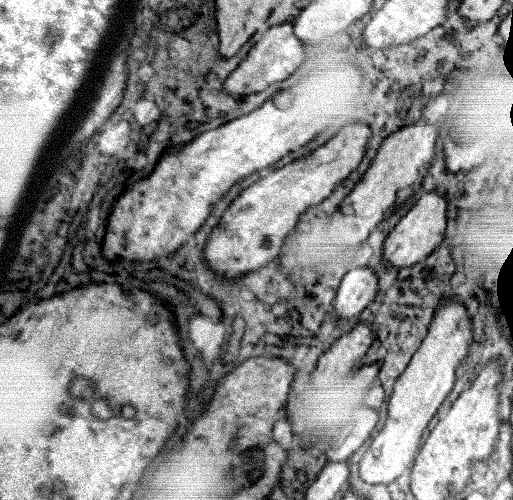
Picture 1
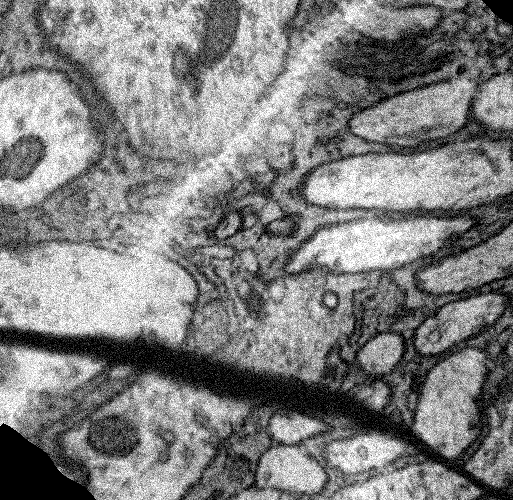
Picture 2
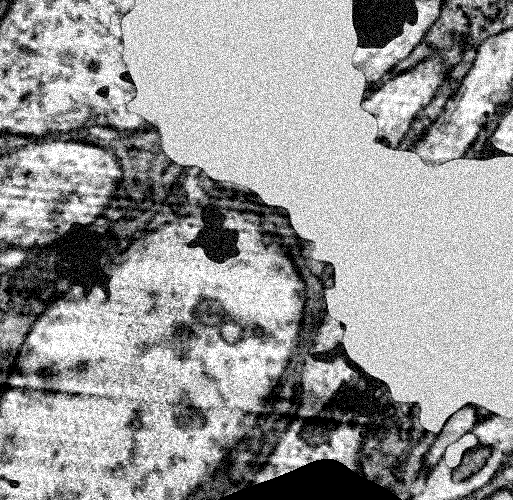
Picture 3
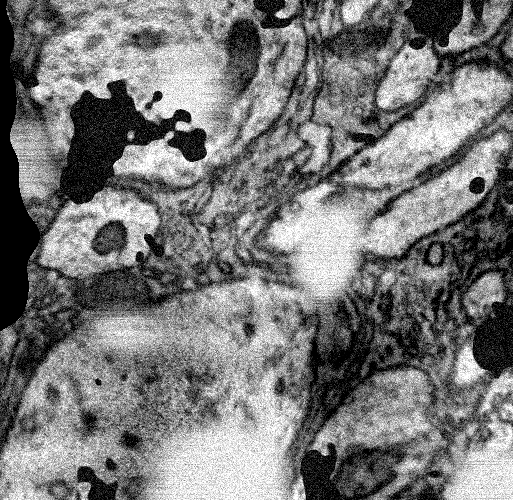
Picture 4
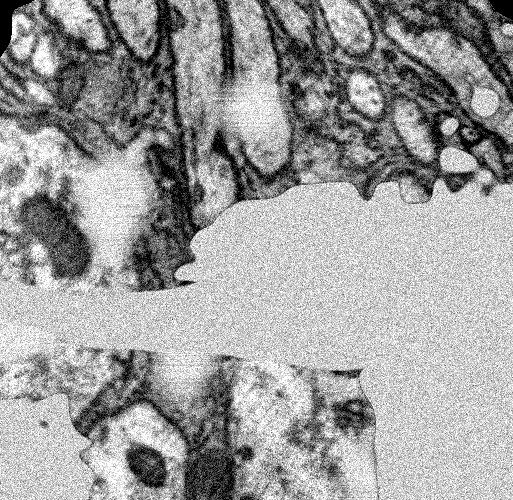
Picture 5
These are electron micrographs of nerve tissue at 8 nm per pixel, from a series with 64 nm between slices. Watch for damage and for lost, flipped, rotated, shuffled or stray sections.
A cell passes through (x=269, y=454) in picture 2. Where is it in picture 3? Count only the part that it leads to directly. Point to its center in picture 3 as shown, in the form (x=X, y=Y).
(x=461, y=420)

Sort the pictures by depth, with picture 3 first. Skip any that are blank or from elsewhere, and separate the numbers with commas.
3, 1, 5, 4, 2

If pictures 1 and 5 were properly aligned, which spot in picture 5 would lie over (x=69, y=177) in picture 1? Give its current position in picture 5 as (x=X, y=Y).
(x=151, y=266)

